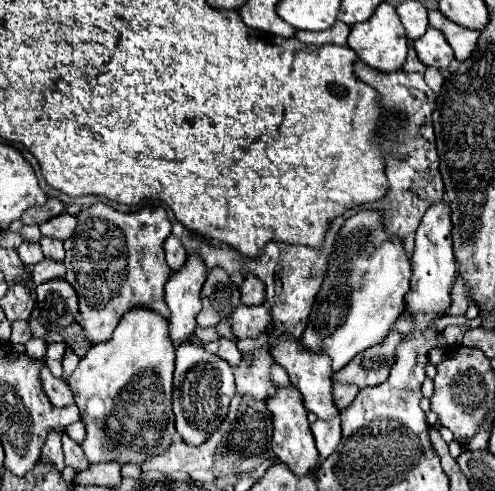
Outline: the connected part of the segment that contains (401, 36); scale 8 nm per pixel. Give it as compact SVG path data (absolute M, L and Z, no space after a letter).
M387 2L379 4L379 8L373 12L373 16L367 22L361 24L353 24L347 44L351 50L355 50L355 54L369 64L371 68L377 68L381 72L395 72L401 70L405 56L407 56L407 36L405 36L405 28L401 24L401 20L397 18L397 12L393 6L389 6Z

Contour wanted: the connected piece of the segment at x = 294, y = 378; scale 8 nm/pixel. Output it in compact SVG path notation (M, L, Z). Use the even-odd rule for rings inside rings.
M287 334L285 336L279 336L279 340L275 342L271 354L273 354L275 362L281 364L287 370L293 386L301 392L303 404L305 404L307 412L317 414L317 418L321 418L321 420L329 420L331 416L337 416L339 414L339 410L335 408L335 402L333 402L333 380L331 380L329 356L307 352L305 348L301 348L301 342L299 340L293 340Z

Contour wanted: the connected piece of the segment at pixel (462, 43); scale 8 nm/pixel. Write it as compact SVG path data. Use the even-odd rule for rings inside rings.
M429 10L429 24L445 34L445 38L447 38L449 46L453 48L455 58L459 62L469 58L471 52L475 50L475 44L477 44L477 38L479 38L477 30L469 30L469 28L463 28L455 22L447 20L439 10Z

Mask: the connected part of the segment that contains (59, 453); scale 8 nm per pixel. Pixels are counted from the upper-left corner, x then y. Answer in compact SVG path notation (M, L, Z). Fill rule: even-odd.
M55 428L47 434L47 440L43 444L41 450L41 458L45 464L53 464L57 470L63 470L63 450L61 450L61 436L63 436L63 428Z

